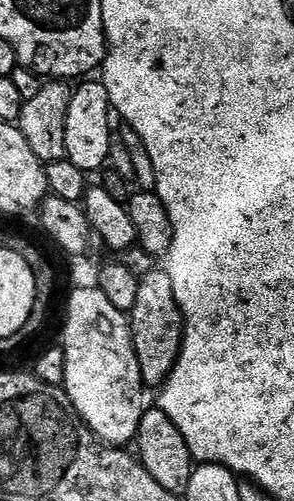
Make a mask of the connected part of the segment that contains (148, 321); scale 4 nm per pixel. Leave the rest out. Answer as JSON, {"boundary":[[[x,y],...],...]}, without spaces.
{"boundary":[[[157,268],[153,272],[149,272],[149,276],[140,278],[137,288],[137,304],[133,304],[133,308],[129,312],[129,321],[131,323],[131,339],[135,345],[135,355],[144,387],[162,387],[173,372],[179,359],[179,350],[183,347],[183,313],[177,304],[177,296],[173,296],[173,280],[169,280],[166,269]]]}

